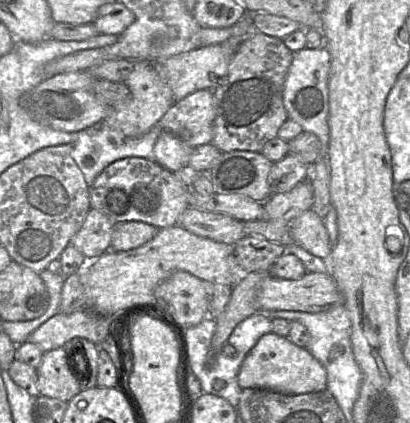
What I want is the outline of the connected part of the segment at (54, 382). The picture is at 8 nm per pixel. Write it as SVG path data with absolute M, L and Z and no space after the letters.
M62 346L50 351L44 352L39 366L36 368L37 383L36 387L40 395L56 398L69 402L81 391L81 383L84 379L79 377L79 368L74 365L72 356Z

